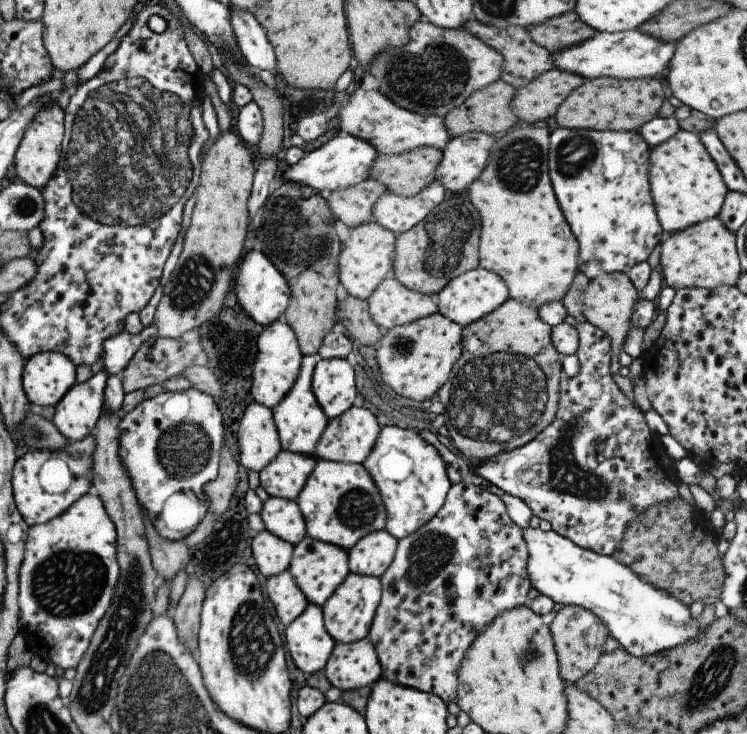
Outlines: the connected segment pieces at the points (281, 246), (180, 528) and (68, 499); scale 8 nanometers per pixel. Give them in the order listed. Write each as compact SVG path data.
M287 182L267 195L259 214L261 219L255 232L259 238L257 246L281 273L290 290L281 319L293 330L301 354L313 354L322 338L336 328L335 286L339 284L337 257L341 246L333 229L336 219L317 191Z
M193 387L181 392L161 391L138 402L120 418L118 457L123 462L140 509L161 538L181 541L201 522L208 511L205 486L217 476L222 444L223 426L216 400Z
M33 450L16 459L11 469L11 494L20 517L30 527L65 512L82 494L92 491L92 454L62 456L60 451Z

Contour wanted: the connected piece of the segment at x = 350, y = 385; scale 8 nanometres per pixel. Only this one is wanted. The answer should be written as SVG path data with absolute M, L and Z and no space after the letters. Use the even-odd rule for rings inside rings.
M319 359L310 380L313 396L330 419L343 414L357 396L353 367L346 359Z

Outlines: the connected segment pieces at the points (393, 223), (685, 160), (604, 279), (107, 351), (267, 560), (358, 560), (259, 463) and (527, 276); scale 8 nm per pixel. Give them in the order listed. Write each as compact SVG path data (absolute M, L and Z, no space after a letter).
M435 179L409 197L397 196L386 190L373 203L372 220L398 235L427 217L429 211L447 195L448 192Z
M679 129L666 141L650 147L648 159L648 183L662 230L671 234L717 216L728 188L695 133Z
M612 272L601 273L595 278L588 279L581 293L581 314L585 321L599 330L602 330L609 338L609 374L618 374L620 364L618 354L622 351L622 344L631 326L630 314L633 312L634 302L637 301L637 291L631 284L626 273Z
M153 323L143 327L137 335L130 335L126 331L117 336L103 340L101 348L101 364L107 376L118 375L131 360L136 348L149 337L157 335L156 326Z
M263 529L253 536L250 546L254 566L265 578L287 570L293 547L288 542Z
M384 528L363 535L346 551L349 572L380 577L392 561L397 541Z
M255 401L246 404L236 437L239 464L256 473L281 450L271 410Z
M518 123L509 127L499 138L495 138L492 147L489 149L486 165L481 169L477 178L466 186L465 195L470 200L473 208L480 216L480 235L478 238L478 266L485 270L494 272L503 279L506 284L509 299L519 301L521 304L535 309L541 303L559 301L562 299L566 288L570 285L573 275L577 272L578 244L576 238L572 235L567 221L563 218L561 209L557 204L557 199L552 191L551 181L547 168L547 149L549 132L543 126L532 126L527 123Z

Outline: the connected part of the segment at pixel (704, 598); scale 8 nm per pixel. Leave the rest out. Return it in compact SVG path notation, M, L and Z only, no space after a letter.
M680 496L658 506L651 505L626 524L619 546L610 557L687 608L694 600L703 602L704 607L715 604L721 598L724 570L717 553L719 535L706 521L699 507L692 507Z

